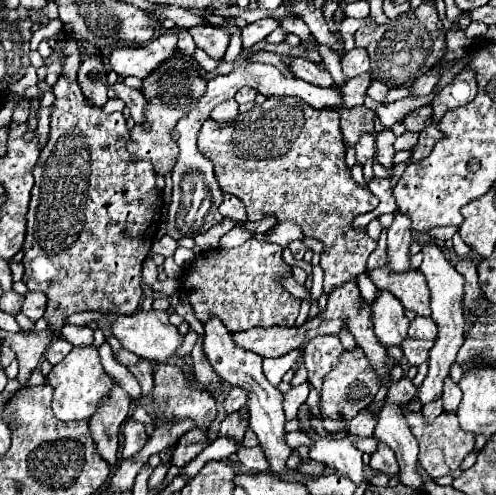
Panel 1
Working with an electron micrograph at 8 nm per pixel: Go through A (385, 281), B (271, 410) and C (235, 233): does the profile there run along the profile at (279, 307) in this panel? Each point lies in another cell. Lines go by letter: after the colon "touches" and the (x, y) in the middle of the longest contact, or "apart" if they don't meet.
A: apart
B: touches (220, 321)
C: touches (237, 245)

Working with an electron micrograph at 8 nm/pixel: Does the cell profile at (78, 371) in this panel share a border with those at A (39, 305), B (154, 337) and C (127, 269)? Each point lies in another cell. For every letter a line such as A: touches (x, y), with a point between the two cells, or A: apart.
A: apart
B: apart
C: apart

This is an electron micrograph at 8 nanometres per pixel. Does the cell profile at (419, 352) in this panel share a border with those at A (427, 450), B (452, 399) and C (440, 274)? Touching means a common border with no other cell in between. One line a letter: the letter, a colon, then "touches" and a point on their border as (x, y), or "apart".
A: apart
B: apart
C: touches (430, 349)

